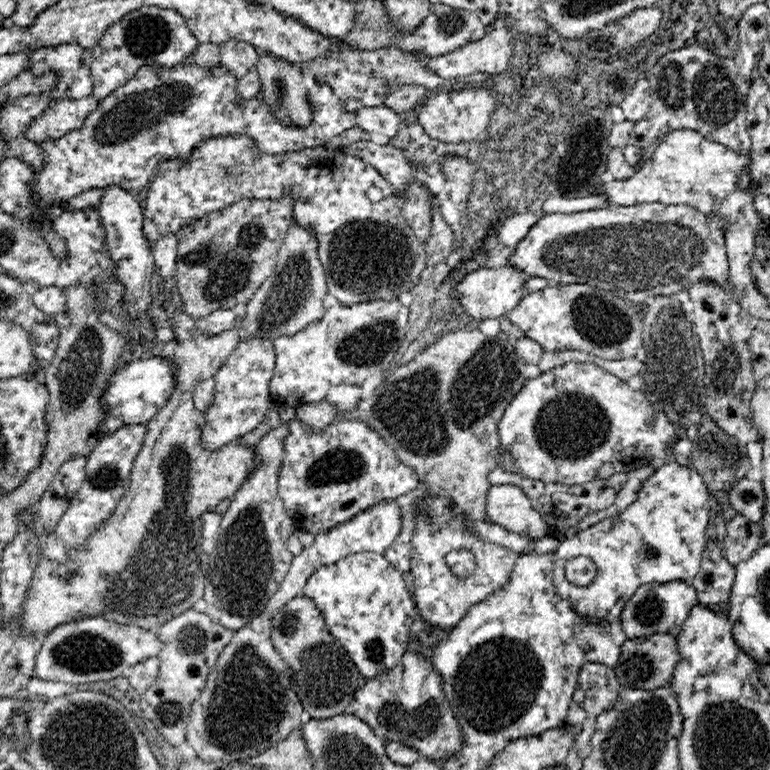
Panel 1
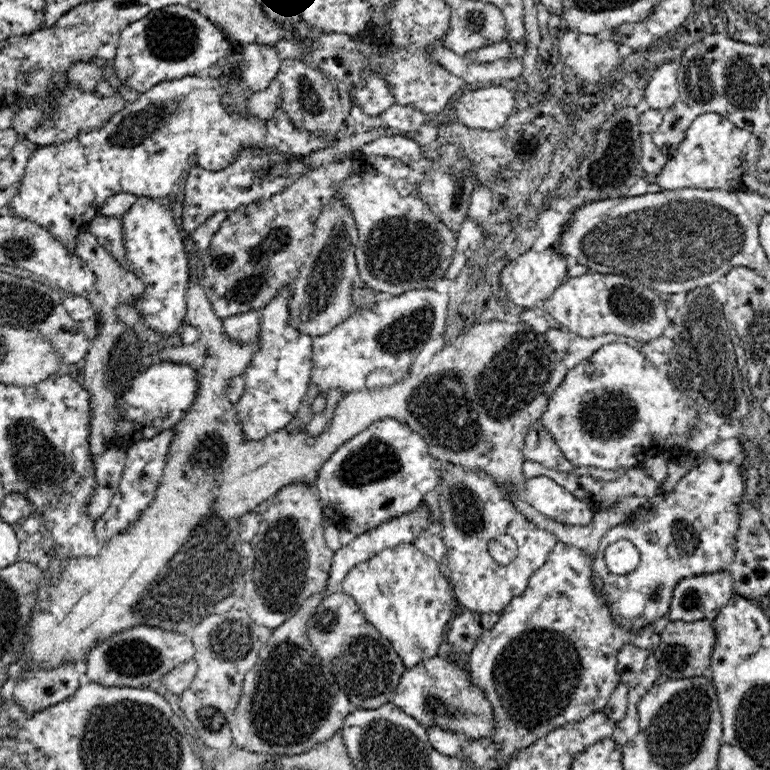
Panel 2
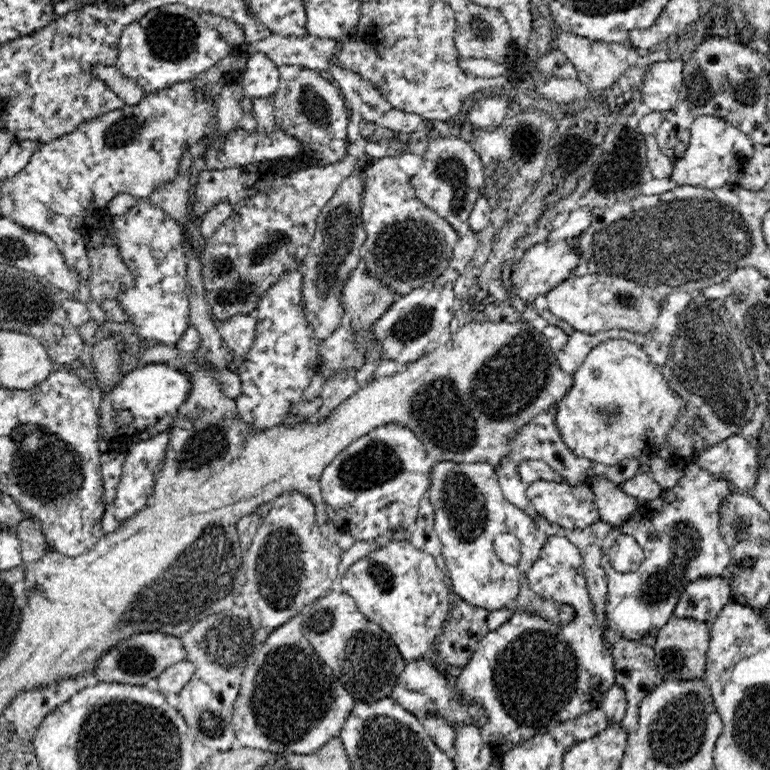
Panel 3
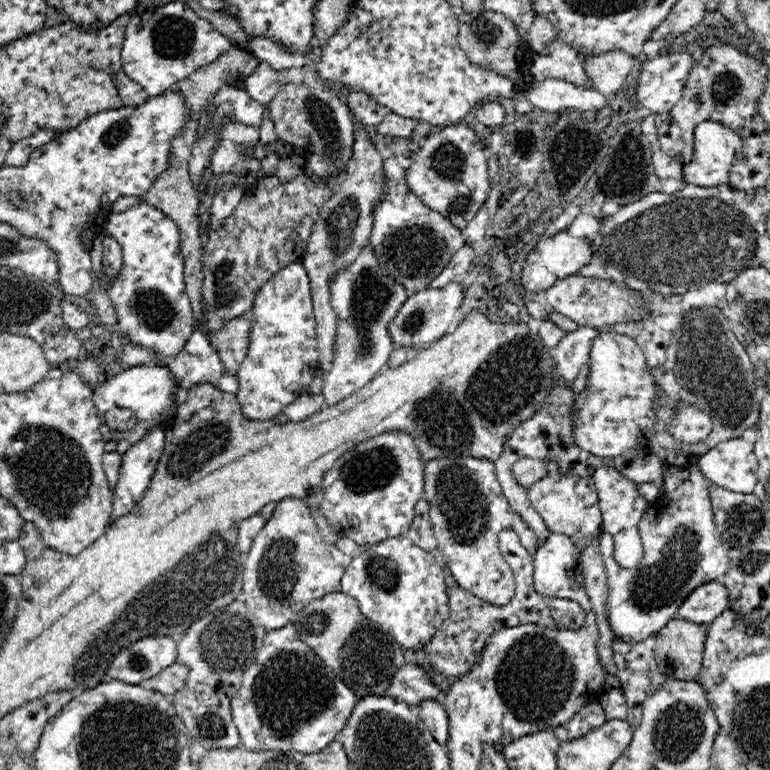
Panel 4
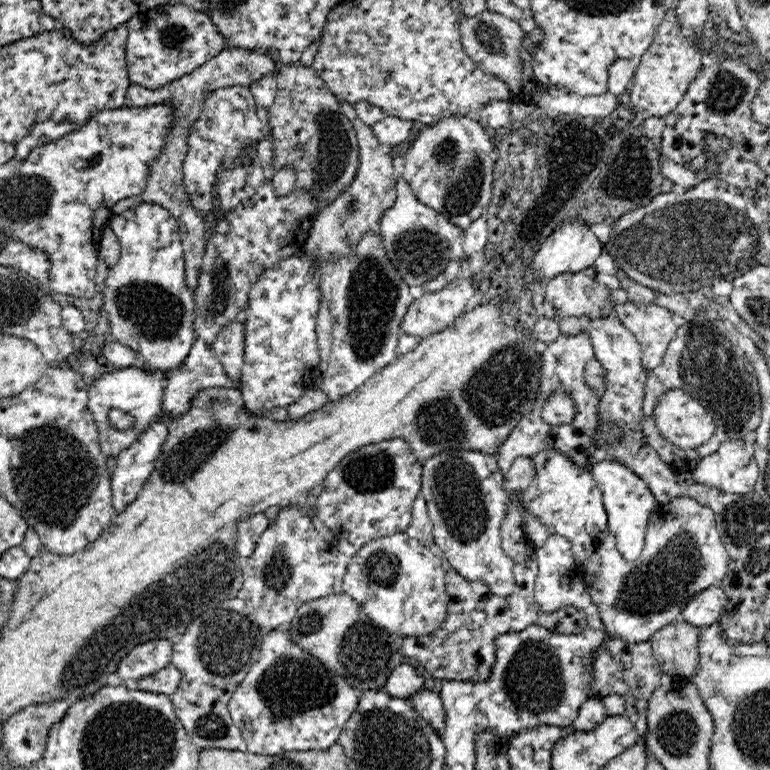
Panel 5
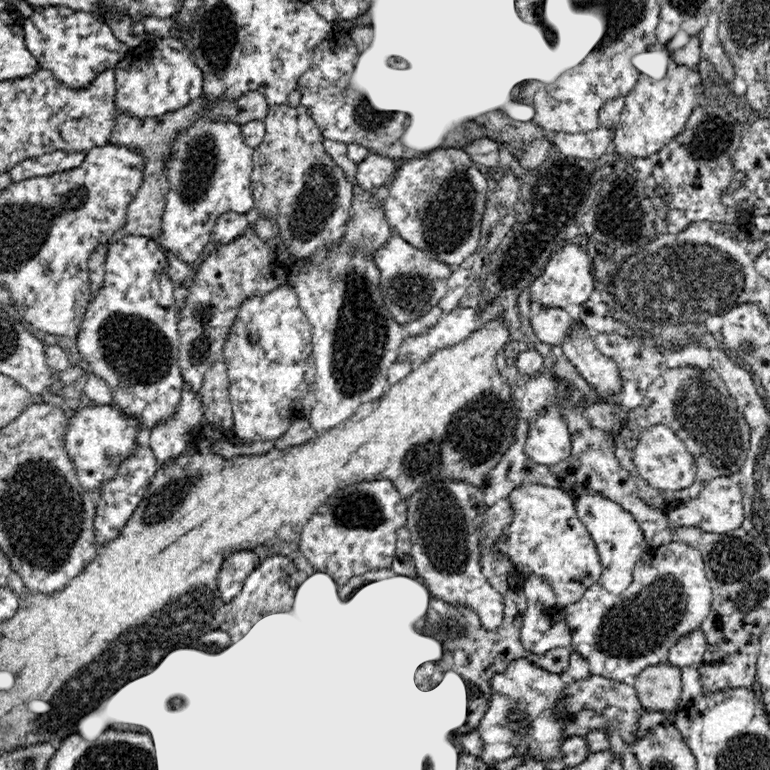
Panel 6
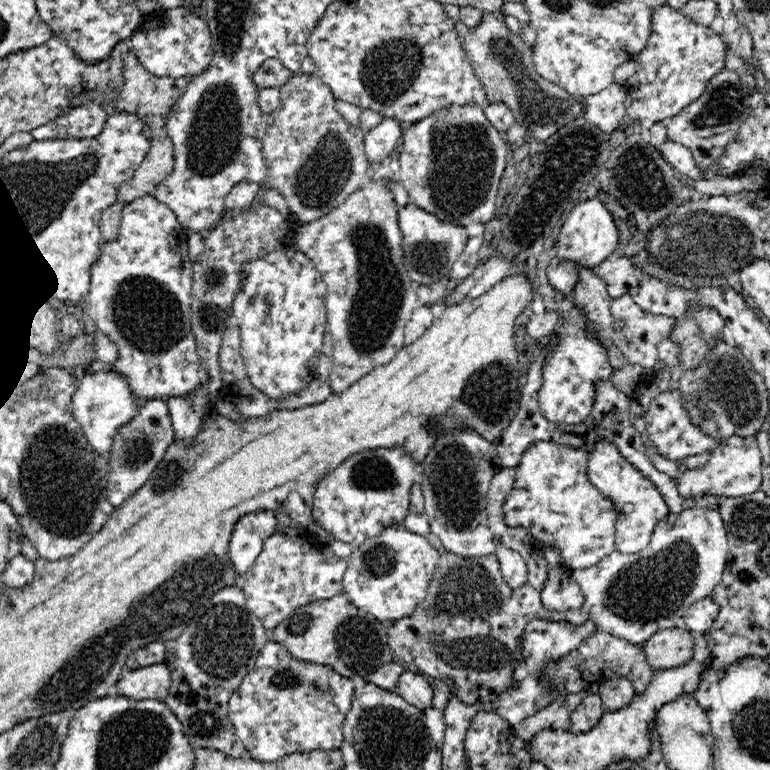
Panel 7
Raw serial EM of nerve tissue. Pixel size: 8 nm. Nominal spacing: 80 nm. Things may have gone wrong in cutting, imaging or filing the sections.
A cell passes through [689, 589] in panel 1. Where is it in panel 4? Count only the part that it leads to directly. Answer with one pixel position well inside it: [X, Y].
[706, 603]

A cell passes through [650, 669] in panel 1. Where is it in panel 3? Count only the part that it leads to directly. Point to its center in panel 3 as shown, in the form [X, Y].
[681, 648]

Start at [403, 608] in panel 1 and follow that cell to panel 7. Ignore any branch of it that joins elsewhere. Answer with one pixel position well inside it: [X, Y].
[389, 576]

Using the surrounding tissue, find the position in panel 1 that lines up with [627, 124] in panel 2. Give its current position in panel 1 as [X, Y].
[601, 136]

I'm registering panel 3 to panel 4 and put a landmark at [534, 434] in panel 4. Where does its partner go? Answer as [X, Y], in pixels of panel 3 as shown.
[534, 434]

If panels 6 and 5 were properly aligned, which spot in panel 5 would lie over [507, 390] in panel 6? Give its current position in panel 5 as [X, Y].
[521, 352]

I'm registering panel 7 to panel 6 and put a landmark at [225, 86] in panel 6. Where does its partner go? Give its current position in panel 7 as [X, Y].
[238, 49]

